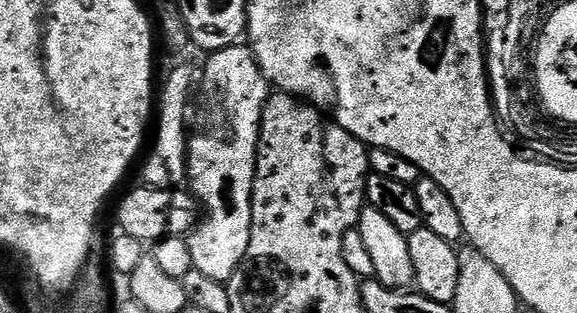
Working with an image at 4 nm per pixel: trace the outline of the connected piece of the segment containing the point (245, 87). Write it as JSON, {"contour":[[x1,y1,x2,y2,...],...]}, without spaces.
{"contour":[[246,44,230,45,210,54,207,70,201,73,201,85,209,100,215,104,215,113,223,117,208,133,199,133,187,142,187,181,190,192,199,202,205,216,189,237,191,264,209,279,230,282,230,277,244,264,251,238,251,196,255,190,255,153,259,149,259,120,269,96,269,82,259,68,254,53]]}

